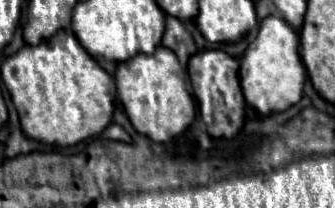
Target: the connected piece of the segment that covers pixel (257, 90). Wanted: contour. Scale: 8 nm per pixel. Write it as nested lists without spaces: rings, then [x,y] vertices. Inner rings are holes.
[[[267,16],[261,22],[259,34],[251,46],[247,46],[241,58],[241,88],[245,100],[257,108],[261,114],[283,112],[289,106],[297,104],[303,94],[305,84],[305,66],[299,56],[299,36],[297,32],[279,16]]]

